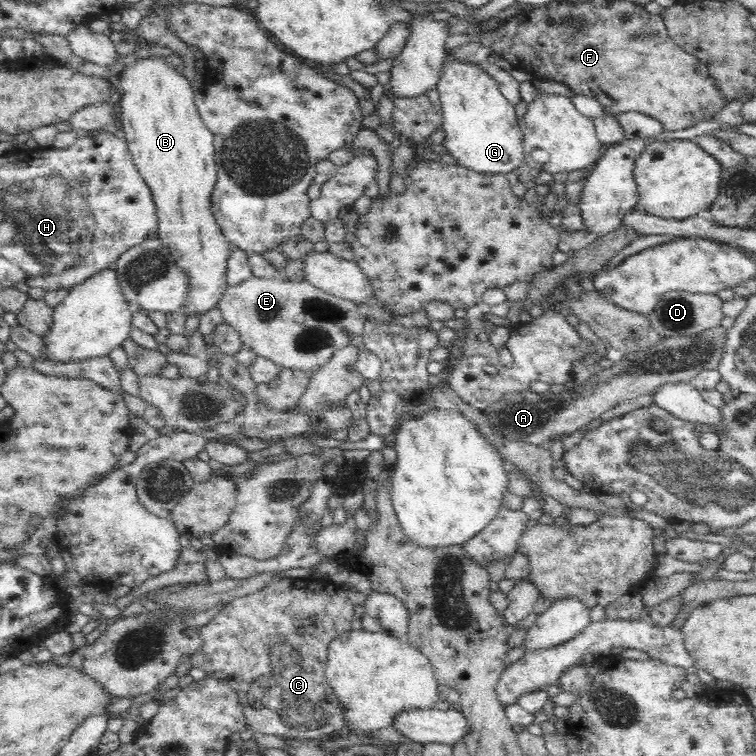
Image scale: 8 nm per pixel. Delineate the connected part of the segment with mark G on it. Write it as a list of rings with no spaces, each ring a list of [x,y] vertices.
[[[446,62],[446,72],[440,78],[436,88],[442,100],[443,124],[445,138],[442,145],[448,154],[456,158],[458,166],[470,172],[484,176],[507,176],[528,163],[528,156],[524,152],[523,133],[518,125],[515,107],[506,101],[496,82],[488,77],[476,65],[451,64]]]

